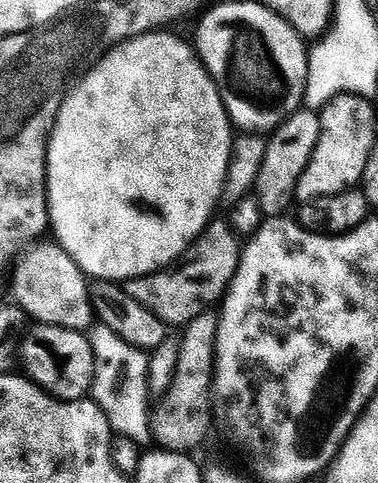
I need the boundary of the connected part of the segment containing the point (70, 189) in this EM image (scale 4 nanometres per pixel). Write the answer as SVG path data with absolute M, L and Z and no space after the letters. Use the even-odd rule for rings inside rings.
M152 31L139 35L106 51L88 71L80 76L81 84L70 90L61 103L57 120L49 133L49 152L45 170L45 193L49 196L49 226L56 242L78 263L86 276L97 281L128 281L172 267L189 246L205 232L214 218L213 210L221 203L221 190L233 152L235 128L221 100L215 81L207 73L196 50L177 35L165 31Z

